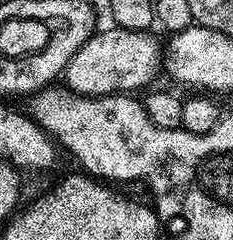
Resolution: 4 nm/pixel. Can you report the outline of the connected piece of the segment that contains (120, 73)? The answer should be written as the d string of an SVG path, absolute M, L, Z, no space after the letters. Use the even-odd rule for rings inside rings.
M115 25L109 28L109 31L97 30L88 38L86 45L74 53L62 76L63 82L68 82L69 92L91 97L136 93L136 90L147 88L153 82L151 79L155 77L156 70L161 70L160 47L151 39L153 36L149 32L131 31Z

